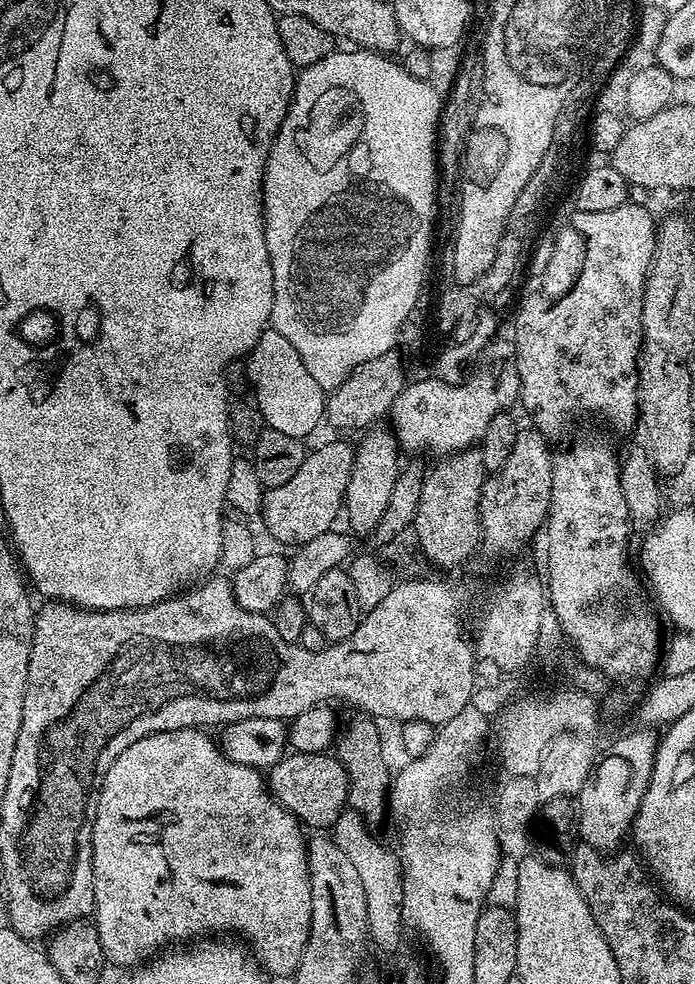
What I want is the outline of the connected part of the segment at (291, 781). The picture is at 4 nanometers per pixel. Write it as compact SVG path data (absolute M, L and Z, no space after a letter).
M328 752L285 754L273 768L267 769L266 785L273 798L309 829L331 829L348 804L348 775L335 755Z

